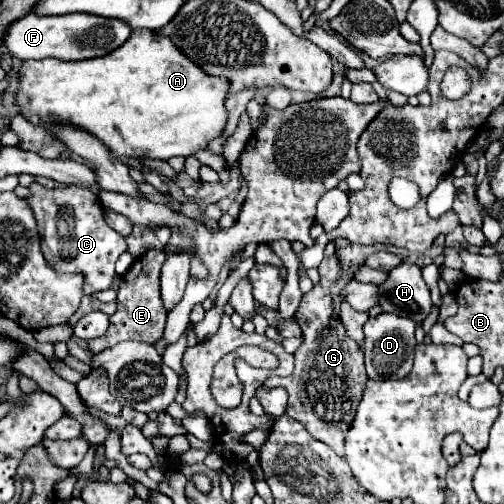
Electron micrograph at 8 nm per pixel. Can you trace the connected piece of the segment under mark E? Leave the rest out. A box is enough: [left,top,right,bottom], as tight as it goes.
[90,249,168,353]

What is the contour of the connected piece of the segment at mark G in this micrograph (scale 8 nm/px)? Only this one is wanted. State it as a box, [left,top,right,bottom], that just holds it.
[264,259,368,455]

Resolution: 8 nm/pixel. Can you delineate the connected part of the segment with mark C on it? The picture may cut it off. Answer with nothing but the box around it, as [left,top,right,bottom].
[26,183,126,295]

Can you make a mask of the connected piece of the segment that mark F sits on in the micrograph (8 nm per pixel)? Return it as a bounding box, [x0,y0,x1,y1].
[4,13,132,61]

